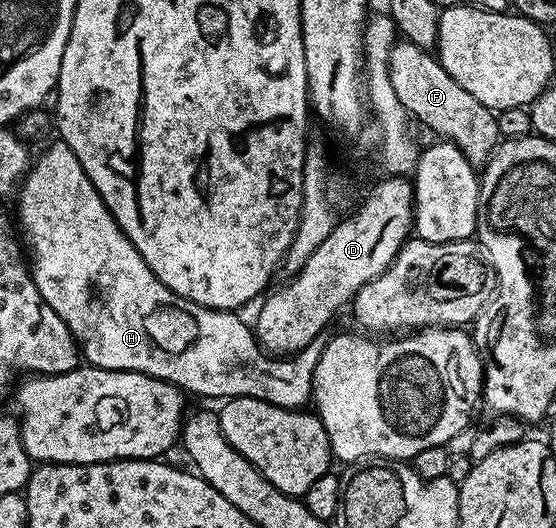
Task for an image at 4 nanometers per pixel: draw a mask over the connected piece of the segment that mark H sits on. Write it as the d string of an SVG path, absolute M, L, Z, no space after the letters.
M56 143L38 160L36 157L25 173L16 193L16 219L24 243L33 247L31 271L35 286L47 306L63 318L84 359L86 356L89 359L86 361L94 368L142 372L157 380L166 380L186 394L194 392L197 396L220 398L250 396L280 408L304 409L313 395L313 371L326 350L330 333L321 332L300 352L284 358L270 358L257 343L254 329L250 325L248 328L236 311L204 308L163 286L107 210L99 190L95 190L91 178L87 178L71 146Z

